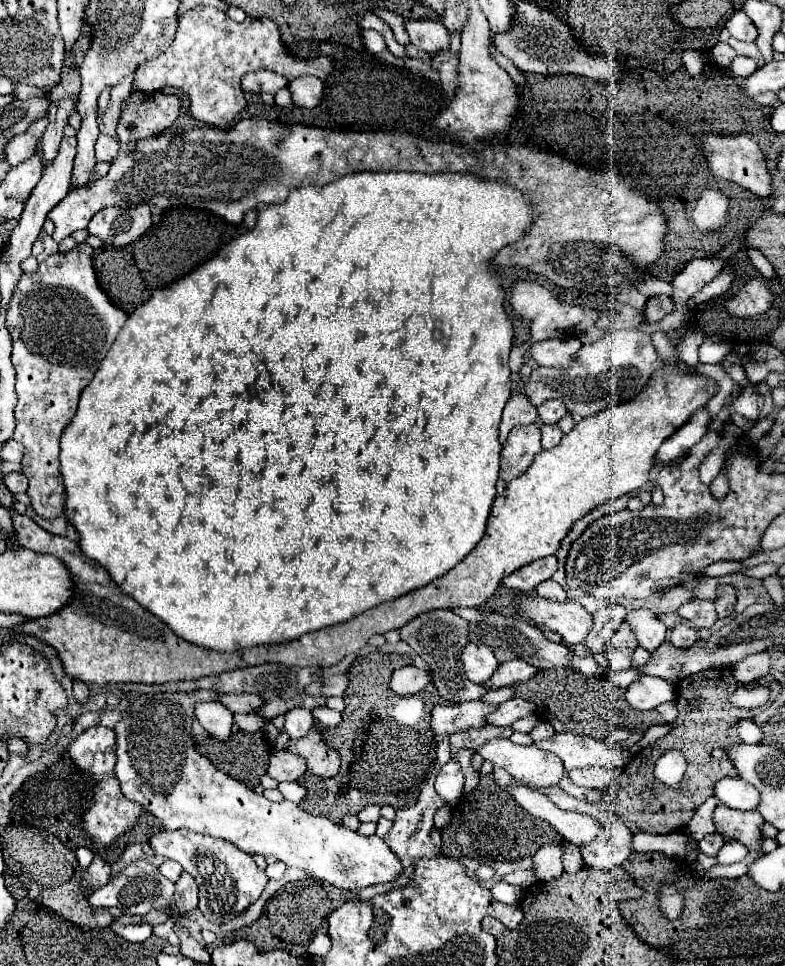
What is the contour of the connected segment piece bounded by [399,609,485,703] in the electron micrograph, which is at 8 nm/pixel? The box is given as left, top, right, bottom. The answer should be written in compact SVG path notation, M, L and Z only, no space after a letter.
M435 609L429 613L421 613L419 617L411 619L407 625L399 629L401 639L421 655L421 659L427 663L431 675L433 675L433 685L437 687L439 695L451 703L459 701L471 701L479 699L485 695L485 689L481 685L471 683L465 673L463 673L463 663L459 661L461 649L467 643L467 621L455 615L451 609Z

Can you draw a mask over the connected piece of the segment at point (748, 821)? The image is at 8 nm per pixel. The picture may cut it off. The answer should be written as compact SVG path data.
M719 803L713 811L713 819L715 819L715 827L719 833L731 835L733 839L747 845L749 851L761 849L763 837L761 837L759 827L763 823L763 817L757 811L735 811Z

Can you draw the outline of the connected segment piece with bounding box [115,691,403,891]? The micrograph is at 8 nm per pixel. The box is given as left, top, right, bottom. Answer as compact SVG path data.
M215 691L189 695L151 693L135 701L117 723L115 775L129 801L151 811L167 831L189 829L221 837L249 855L275 855L287 867L297 867L339 889L363 889L397 879L401 859L377 835L363 837L327 817L301 811L291 801L271 803L241 781L231 779L209 763L193 745L193 703L217 701Z

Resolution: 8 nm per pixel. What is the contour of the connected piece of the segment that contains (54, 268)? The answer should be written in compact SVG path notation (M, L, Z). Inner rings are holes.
M79 243L69 253L49 255L43 263L39 263L39 269L35 273L21 275L13 291L11 303L7 307L5 323L13 341L11 361L17 371L17 395L19 395L19 403L15 407L17 427L13 439L21 441L25 447L25 457L21 465L25 477L29 479L27 493L31 497L31 507L45 519L53 519L63 513L65 487L59 473L59 439L77 411L81 391L93 379L99 361L103 361L117 333L127 321L127 315L119 307L115 307L109 295L99 287L91 257L93 257L93 247L87 243Z

